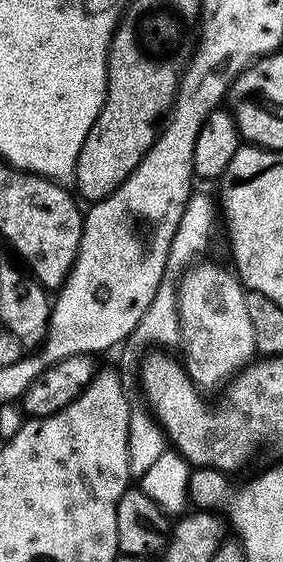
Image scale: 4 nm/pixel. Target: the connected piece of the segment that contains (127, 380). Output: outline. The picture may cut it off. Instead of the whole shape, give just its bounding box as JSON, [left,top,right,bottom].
[117,190,217,395]

